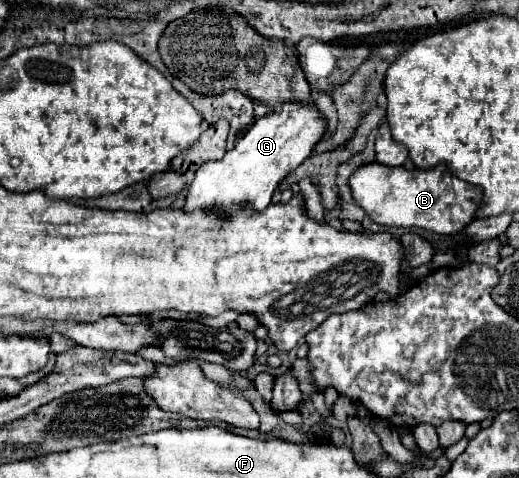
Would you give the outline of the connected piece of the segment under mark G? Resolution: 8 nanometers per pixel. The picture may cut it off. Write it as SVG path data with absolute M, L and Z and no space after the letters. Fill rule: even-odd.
M289 102L287 106L279 108L281 110L259 118L235 144L235 148L225 152L221 160L207 162L197 170L183 210L217 208L235 212L249 202L257 212L261 212L269 206L277 184L313 152L315 144L325 136L327 130L327 118L315 104L299 106L299 102Z

